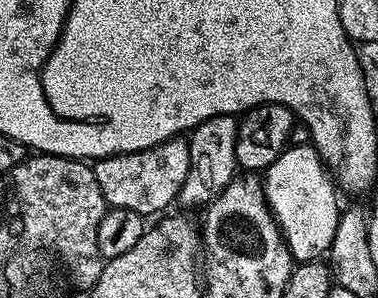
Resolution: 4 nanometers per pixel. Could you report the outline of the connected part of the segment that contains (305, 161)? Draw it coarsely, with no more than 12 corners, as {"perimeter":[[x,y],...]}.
{"perimeter":[[313,144],[264,172],[291,259],[317,262],[336,236],[340,190]]}

